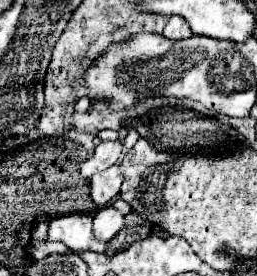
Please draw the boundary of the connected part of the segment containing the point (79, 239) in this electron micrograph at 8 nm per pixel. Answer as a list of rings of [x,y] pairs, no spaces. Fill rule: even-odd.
[[[63,215],[55,217],[49,223],[49,239],[63,241],[73,251],[105,251],[107,243],[97,241],[93,235],[93,217],[91,215]]]

